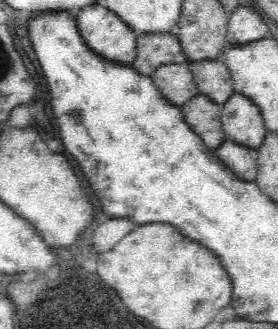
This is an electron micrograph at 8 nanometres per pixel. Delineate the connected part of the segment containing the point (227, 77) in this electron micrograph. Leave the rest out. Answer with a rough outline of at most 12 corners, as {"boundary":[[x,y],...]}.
{"boundary":[[218,60],[188,63],[196,88],[220,107],[235,94]]}

